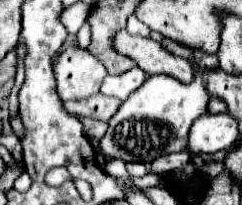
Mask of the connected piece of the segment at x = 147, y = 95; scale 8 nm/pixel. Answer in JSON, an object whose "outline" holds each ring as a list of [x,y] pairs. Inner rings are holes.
{"outline":[[[190,58],[194,68],[194,78],[188,84],[178,82],[172,76],[156,74],[148,76],[144,84],[134,90],[134,94],[122,102],[118,112],[108,122],[108,130],[100,142],[100,152],[104,156],[120,158],[124,162],[146,162],[150,164],[160,154],[180,152],[188,146],[188,130],[192,122],[208,112],[210,94],[204,86],[204,74]]]}

